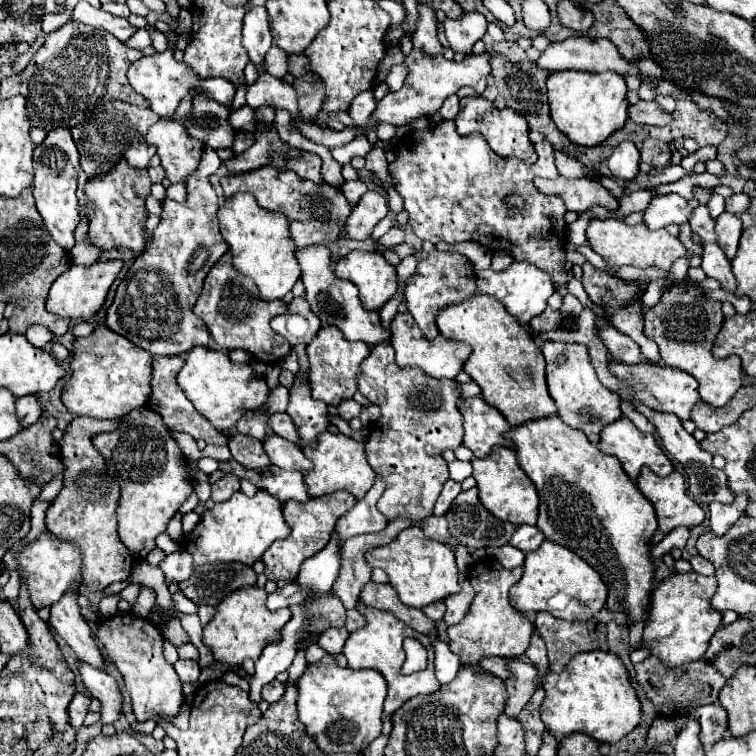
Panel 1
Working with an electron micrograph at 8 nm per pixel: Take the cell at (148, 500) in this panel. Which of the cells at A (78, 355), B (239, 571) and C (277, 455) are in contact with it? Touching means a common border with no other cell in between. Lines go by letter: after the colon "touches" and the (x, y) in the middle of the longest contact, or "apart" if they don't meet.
A: touches (134, 409)
B: apart
C: apart

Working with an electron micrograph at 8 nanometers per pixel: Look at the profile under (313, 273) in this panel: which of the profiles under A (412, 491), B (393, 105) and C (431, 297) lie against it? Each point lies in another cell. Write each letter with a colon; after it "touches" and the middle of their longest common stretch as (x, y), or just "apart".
A: touches (380, 342)
B: apart
C: apart

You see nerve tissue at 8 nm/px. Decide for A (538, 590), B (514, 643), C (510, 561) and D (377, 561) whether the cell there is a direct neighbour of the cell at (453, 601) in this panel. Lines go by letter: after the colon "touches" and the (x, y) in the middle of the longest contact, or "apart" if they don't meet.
A: apart
B: touches (471, 602)
C: apart
D: touches (456, 592)

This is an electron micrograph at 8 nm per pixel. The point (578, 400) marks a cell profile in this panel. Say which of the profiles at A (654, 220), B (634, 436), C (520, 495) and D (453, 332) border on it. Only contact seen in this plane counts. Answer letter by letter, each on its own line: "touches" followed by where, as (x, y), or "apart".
A: apart
B: touches (606, 426)
C: apart
D: touches (546, 380)

